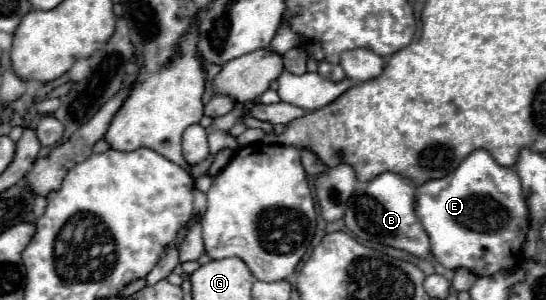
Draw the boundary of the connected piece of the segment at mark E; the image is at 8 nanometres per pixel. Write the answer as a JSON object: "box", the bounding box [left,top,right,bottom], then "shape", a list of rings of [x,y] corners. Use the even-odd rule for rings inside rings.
{"box":[414,149,530,275],"shape":[[[486,149],[470,153],[456,171],[442,179],[430,179],[416,187],[414,213],[430,239],[430,251],[446,269],[468,269],[474,275],[494,275],[498,271],[514,269],[520,263],[520,247],[530,227],[530,211],[518,173],[512,167],[502,167]]]}

